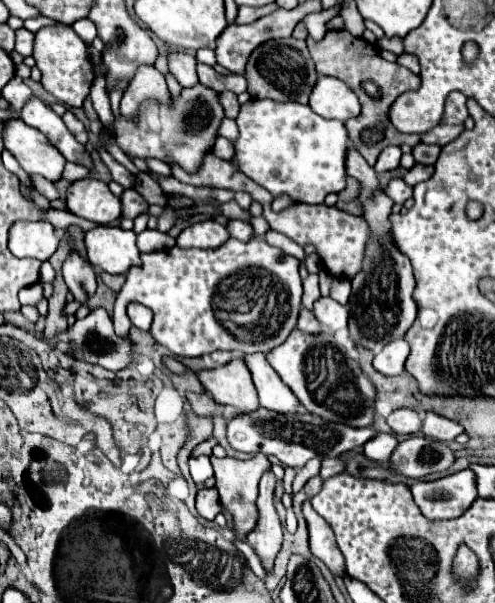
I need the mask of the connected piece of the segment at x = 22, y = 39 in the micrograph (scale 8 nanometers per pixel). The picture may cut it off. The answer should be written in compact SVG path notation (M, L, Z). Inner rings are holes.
M20 27L16 31L16 51L26 57L26 55L32 55L32 41L34 41L34 33L30 33L28 29Z

